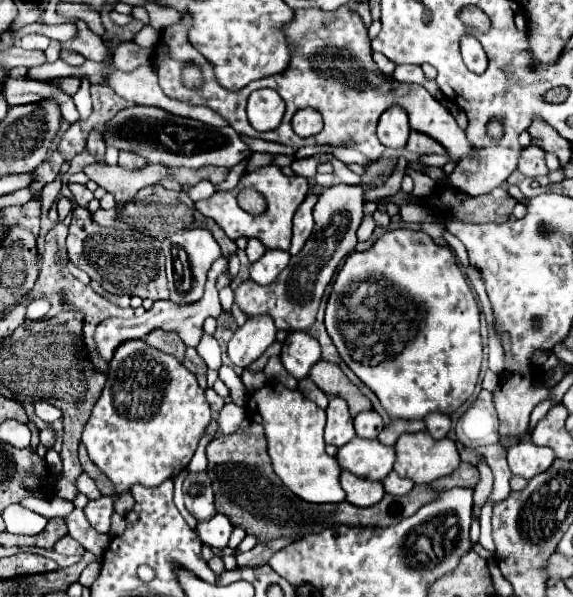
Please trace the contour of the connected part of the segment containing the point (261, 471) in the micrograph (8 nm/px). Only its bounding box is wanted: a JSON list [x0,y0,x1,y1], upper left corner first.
[207,419,439,543]

